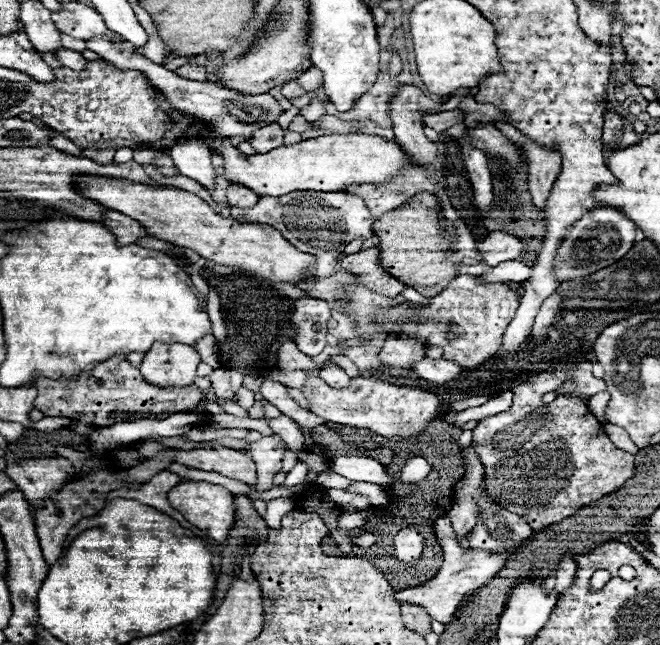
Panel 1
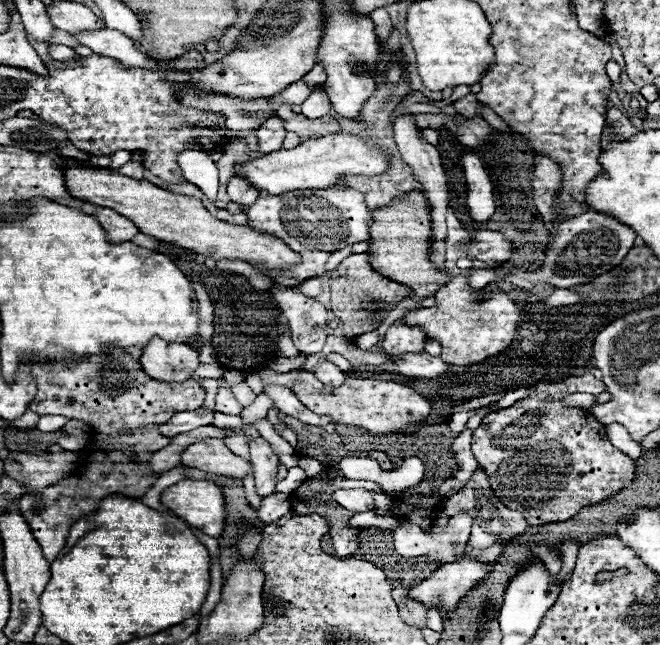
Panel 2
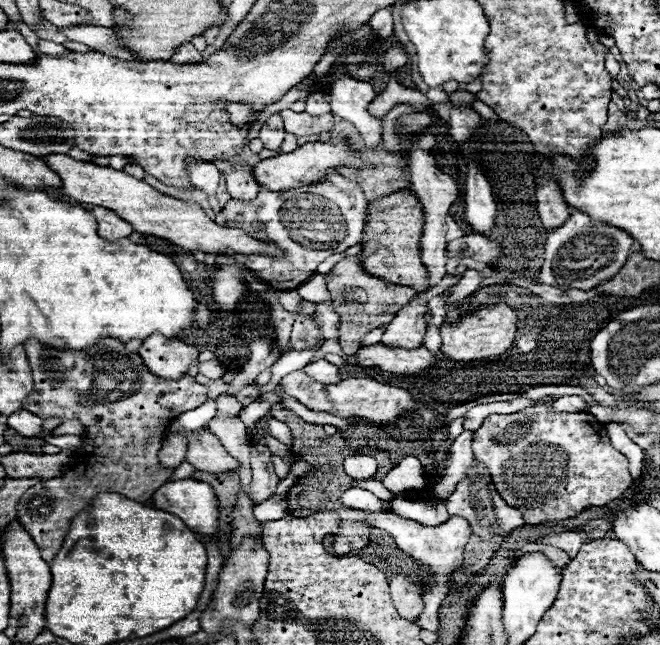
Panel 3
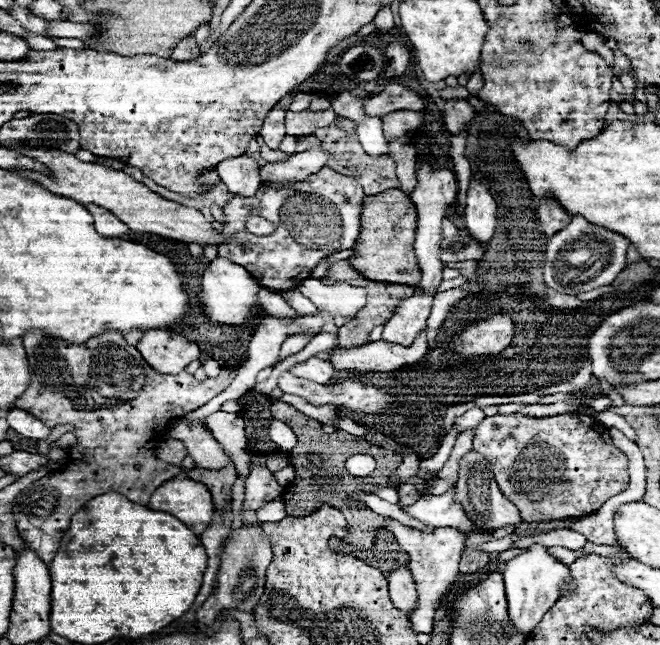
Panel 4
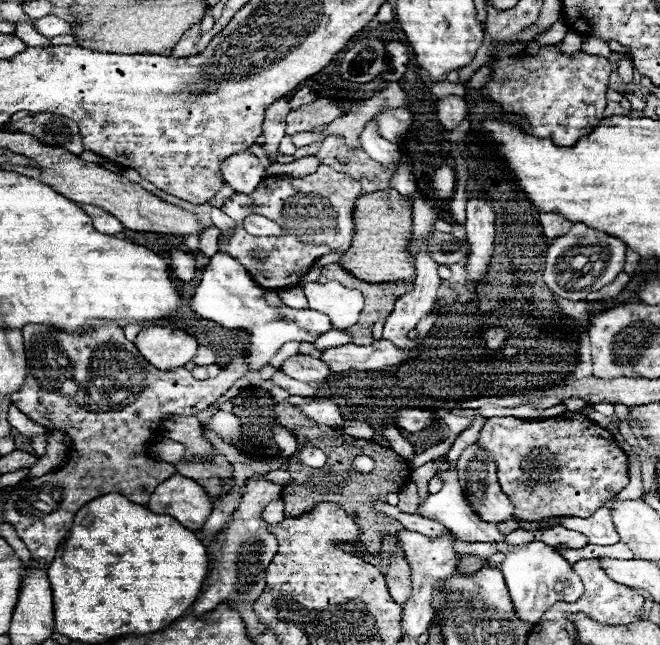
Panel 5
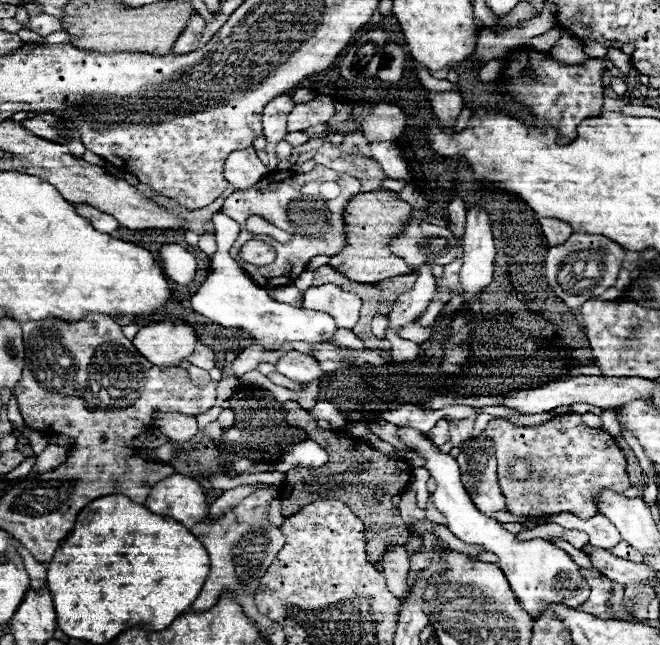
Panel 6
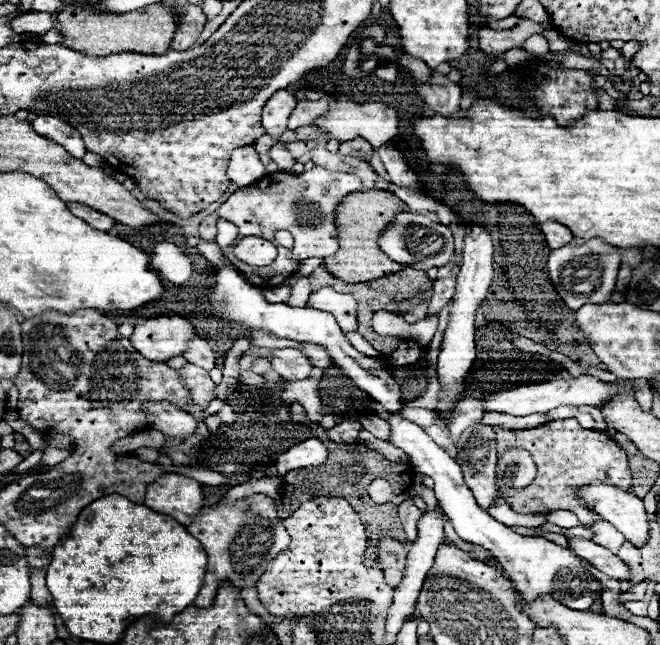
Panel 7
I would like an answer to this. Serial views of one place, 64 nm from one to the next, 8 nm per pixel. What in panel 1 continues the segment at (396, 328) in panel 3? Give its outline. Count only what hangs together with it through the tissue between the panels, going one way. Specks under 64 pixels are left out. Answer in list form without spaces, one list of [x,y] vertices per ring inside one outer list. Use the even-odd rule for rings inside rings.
[[[388,336],[380,352],[380,360],[396,368],[410,368],[414,362],[422,358],[424,358],[424,346],[418,340],[402,336]]]

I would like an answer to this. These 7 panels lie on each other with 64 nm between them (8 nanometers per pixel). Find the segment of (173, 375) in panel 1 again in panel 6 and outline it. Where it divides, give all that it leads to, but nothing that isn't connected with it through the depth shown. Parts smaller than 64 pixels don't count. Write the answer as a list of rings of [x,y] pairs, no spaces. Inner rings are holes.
[[[164,318],[156,324],[142,326],[132,344],[156,366],[176,366],[186,360],[196,344],[196,332],[180,318]]]

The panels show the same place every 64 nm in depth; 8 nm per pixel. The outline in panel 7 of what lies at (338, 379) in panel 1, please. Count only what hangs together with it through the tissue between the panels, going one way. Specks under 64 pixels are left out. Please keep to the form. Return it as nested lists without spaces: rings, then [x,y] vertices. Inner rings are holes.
[[[274,348],[272,354],[272,368],[284,378],[284,380],[304,380],[310,378],[312,364],[310,360],[294,348]]]

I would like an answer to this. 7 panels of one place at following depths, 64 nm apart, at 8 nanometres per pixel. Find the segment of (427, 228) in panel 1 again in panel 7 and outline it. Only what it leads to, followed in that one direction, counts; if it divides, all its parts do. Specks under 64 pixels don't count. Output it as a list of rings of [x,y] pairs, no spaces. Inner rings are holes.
[[[386,190],[352,192],[352,196],[346,196],[344,204],[336,208],[336,232],[340,236],[340,252],[336,252],[336,256],[324,258],[324,266],[328,268],[328,272],[332,272],[332,276],[340,280],[348,280],[348,284],[356,284],[402,270],[402,264],[392,262],[378,248],[378,236],[382,228],[388,226],[388,220],[392,220],[398,212],[404,212],[404,208],[406,204]]]

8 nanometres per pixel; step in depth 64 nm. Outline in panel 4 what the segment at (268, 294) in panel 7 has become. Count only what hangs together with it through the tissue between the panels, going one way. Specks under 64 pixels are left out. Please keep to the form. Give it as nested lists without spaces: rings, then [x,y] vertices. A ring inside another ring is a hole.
[[[294,288],[294,290],[286,290],[286,292],[282,292],[282,296],[284,296],[286,302],[288,302],[296,312],[300,312],[300,314],[316,312],[316,306],[314,306],[308,298],[304,298],[304,296],[300,294],[298,288]]]

